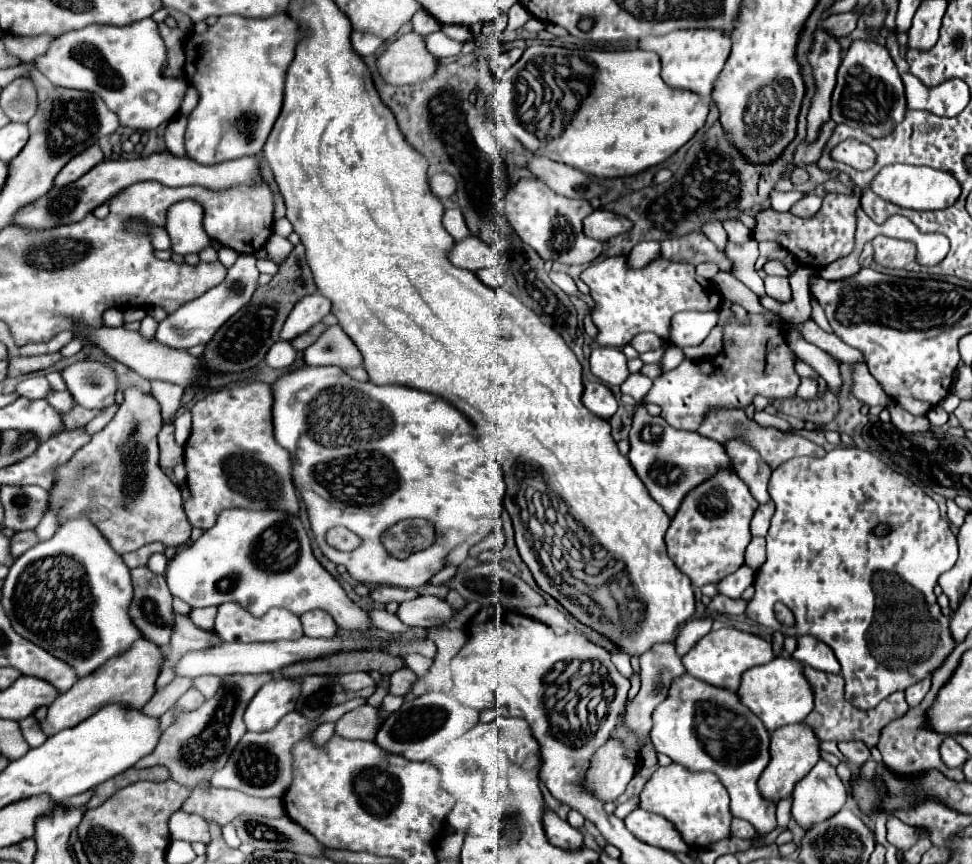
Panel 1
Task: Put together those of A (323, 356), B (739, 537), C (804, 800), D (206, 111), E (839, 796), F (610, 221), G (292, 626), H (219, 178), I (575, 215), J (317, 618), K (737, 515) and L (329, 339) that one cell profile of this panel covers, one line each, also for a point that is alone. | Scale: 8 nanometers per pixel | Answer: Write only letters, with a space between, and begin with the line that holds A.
A L
B K
C E
D
F
G
H
I
J

